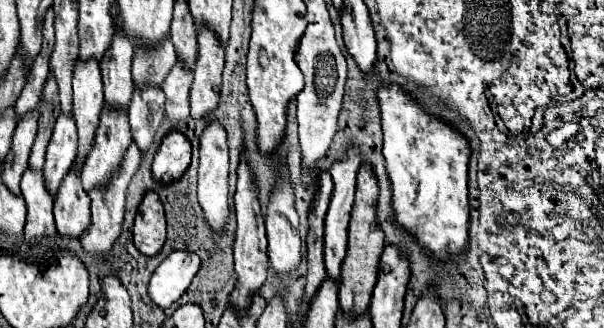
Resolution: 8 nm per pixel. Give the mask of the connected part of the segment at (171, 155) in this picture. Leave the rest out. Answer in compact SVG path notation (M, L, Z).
M179 130L167 132L153 160L153 178L157 182L173 182L189 168L191 142Z

